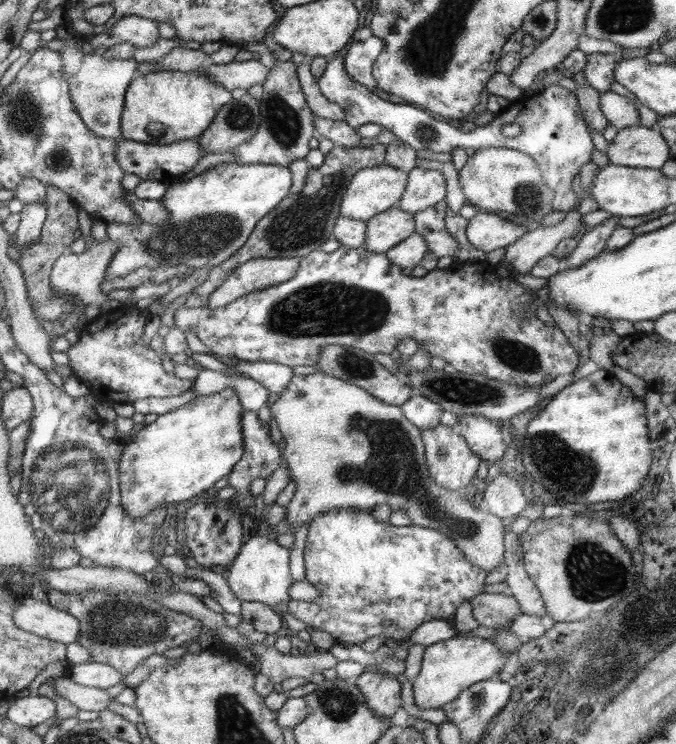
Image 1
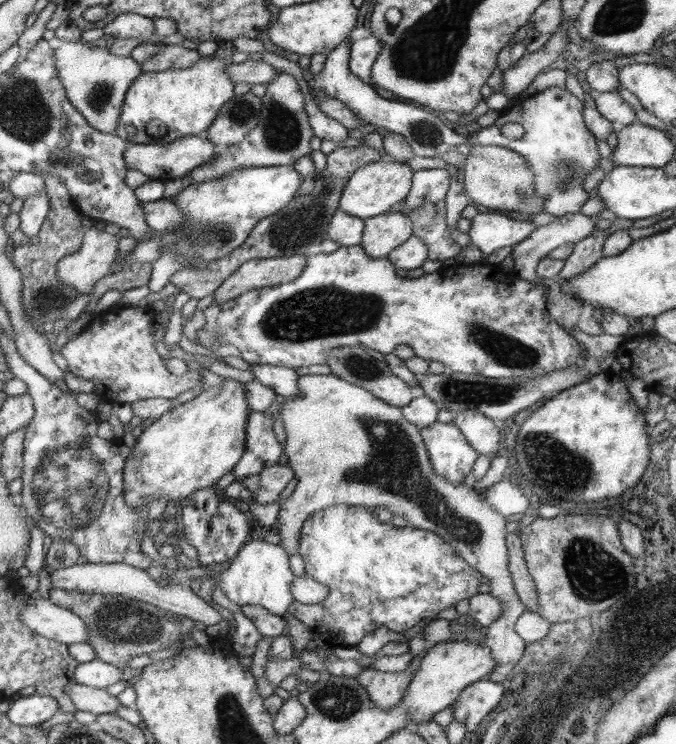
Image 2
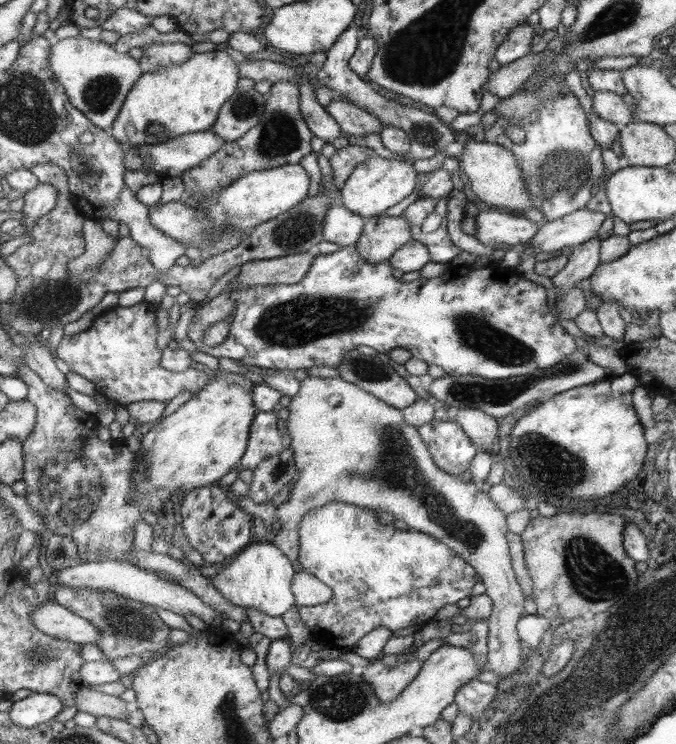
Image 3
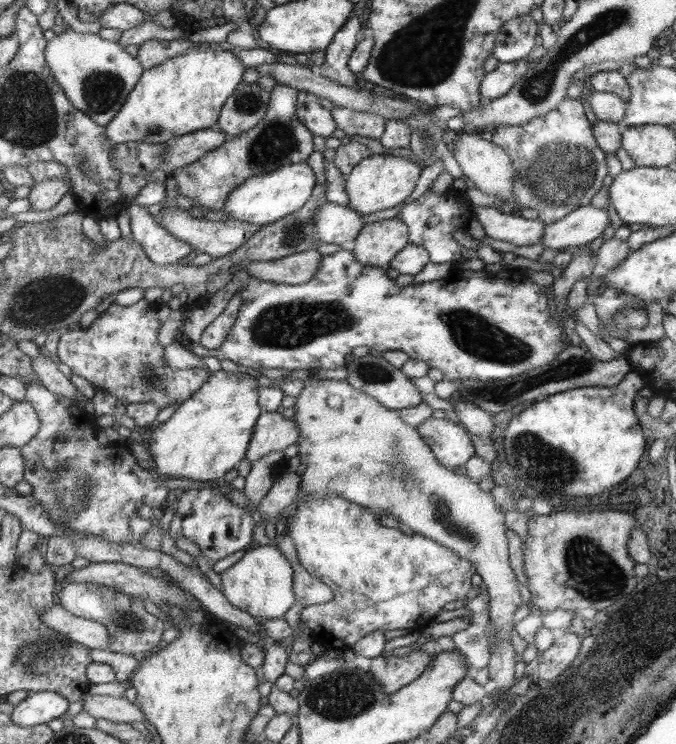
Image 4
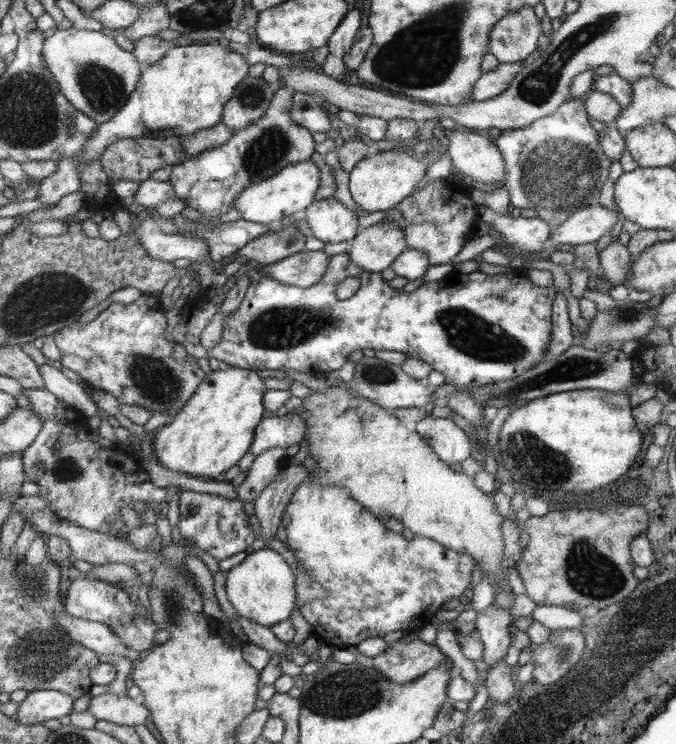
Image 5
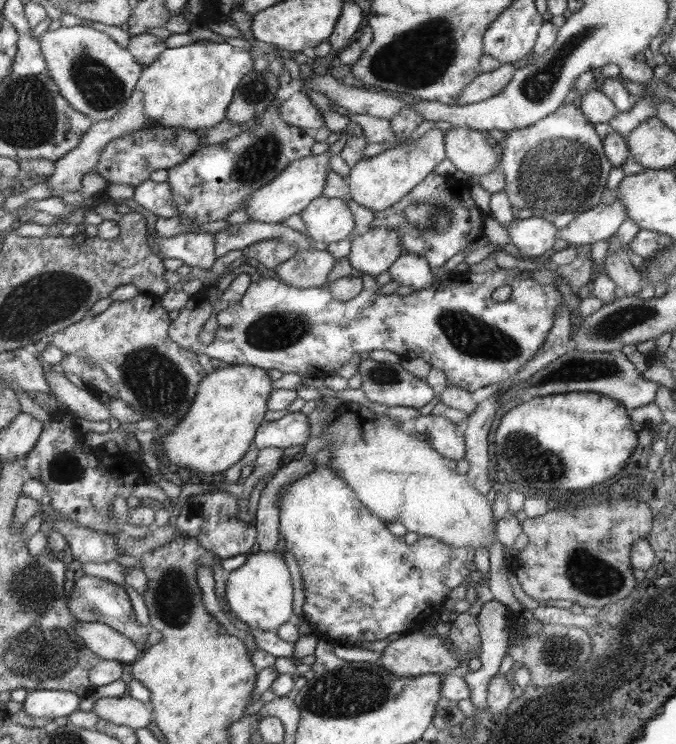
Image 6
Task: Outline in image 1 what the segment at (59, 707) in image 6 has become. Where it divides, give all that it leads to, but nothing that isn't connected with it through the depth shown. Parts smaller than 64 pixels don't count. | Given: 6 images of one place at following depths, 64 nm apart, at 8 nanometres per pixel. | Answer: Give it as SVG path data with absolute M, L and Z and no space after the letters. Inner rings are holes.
M29 695L26 698L13 699L6 717L20 726L32 728L46 722L57 712L58 708L50 698Z

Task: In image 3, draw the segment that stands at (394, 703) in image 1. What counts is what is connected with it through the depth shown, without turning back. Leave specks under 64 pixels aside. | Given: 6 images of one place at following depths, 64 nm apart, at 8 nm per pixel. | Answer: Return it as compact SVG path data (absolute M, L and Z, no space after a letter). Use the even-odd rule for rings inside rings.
M380 657L370 661L362 676L374 688L376 697L387 704L394 702L402 690L406 690L415 681L423 665L424 660L408 660L398 666L388 667Z

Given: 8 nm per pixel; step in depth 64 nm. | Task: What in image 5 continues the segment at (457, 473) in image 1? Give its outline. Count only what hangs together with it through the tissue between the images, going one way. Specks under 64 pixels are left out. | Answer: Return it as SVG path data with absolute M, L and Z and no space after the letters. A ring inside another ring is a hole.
M426 415L412 428L427 440L436 454L448 465L472 456L473 442L452 419Z

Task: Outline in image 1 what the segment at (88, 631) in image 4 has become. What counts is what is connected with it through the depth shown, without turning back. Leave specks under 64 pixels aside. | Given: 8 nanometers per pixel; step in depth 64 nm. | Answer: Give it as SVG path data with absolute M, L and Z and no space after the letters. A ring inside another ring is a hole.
M22 596L14 612L16 626L33 635L49 638L65 645L76 642L80 636L80 621L74 615L54 608L48 601Z

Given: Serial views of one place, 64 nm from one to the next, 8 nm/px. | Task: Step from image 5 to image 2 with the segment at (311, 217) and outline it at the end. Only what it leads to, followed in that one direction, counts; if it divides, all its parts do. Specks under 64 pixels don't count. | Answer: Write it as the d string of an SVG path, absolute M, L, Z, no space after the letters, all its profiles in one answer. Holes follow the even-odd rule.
M338 208L328 227L328 239L341 246L356 246L363 240L362 228L365 228L365 221Z

